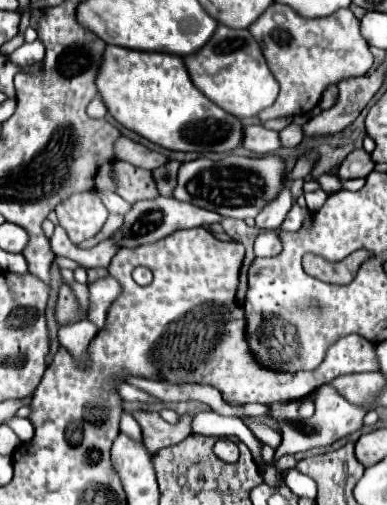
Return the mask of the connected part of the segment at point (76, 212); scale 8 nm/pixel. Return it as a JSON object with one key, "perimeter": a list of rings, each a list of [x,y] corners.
{"perimeter":[[[96,190],[74,194],[56,206],[58,222],[74,244],[96,236],[106,222],[106,208]]]}

